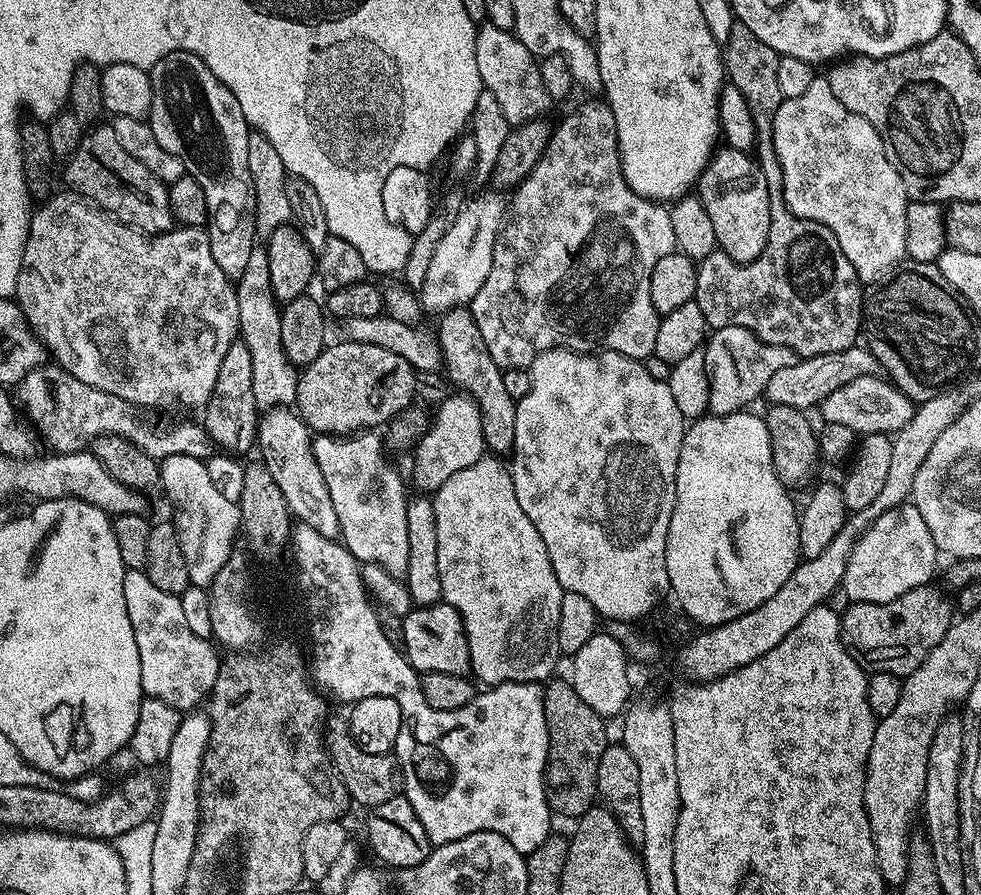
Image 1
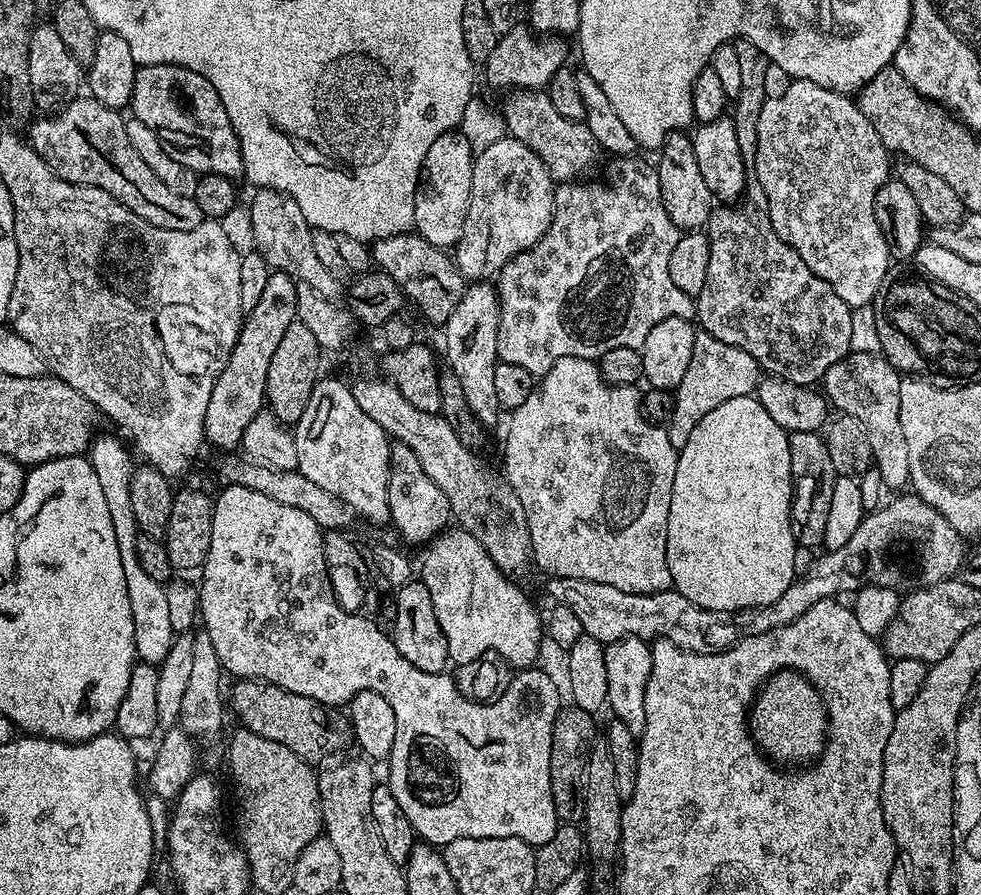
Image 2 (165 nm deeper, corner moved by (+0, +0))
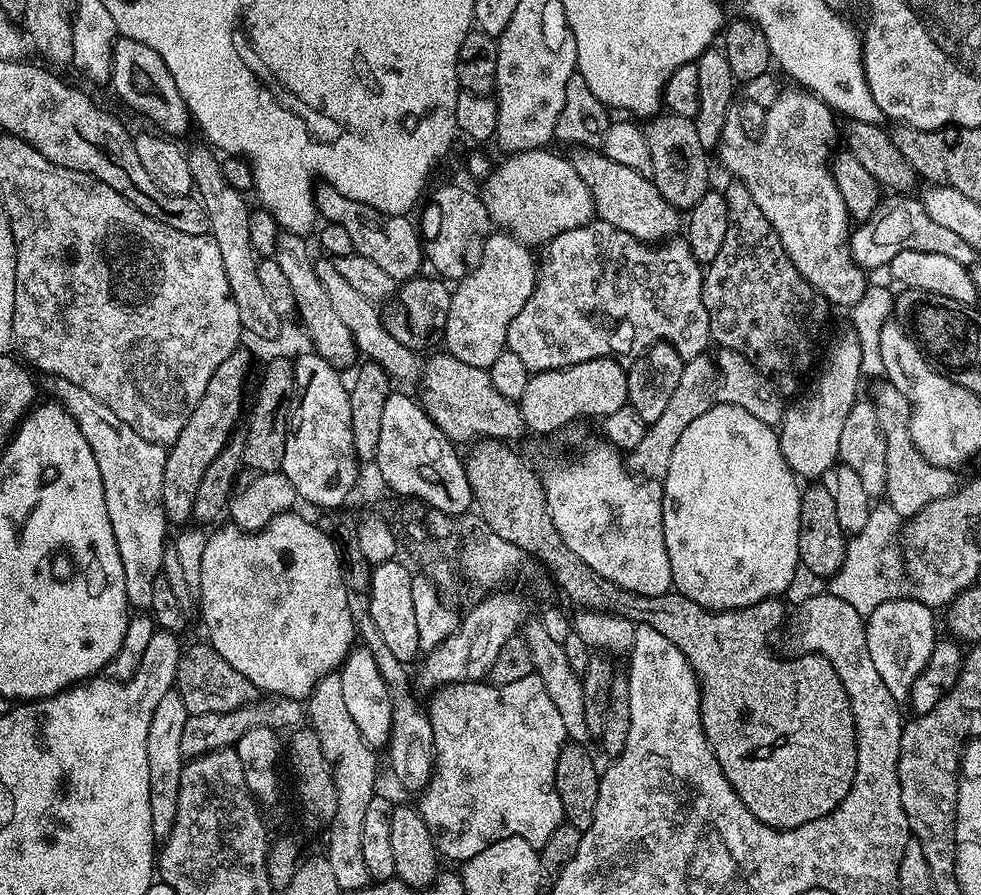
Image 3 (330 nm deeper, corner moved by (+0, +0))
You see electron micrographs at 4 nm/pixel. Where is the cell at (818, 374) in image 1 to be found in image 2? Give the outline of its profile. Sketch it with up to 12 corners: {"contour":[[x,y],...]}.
{"contour":[[853,350],[826,370],[837,413],[862,422],[883,487],[904,490],[910,458],[902,376]]}

